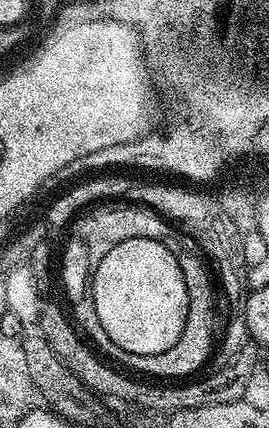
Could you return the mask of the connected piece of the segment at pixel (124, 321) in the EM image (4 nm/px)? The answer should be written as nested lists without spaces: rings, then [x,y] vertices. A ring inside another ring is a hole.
[[[136,237],[133,240],[123,241],[120,244],[113,245],[95,270],[95,277],[91,280],[91,296],[97,309],[97,317],[101,317],[101,329],[110,337],[113,345],[125,349],[129,353],[137,354],[157,354],[176,345],[178,337],[181,336],[182,329],[185,327],[186,306],[189,305],[189,297],[186,296],[185,282],[181,273],[181,267],[178,264],[178,257],[174,250],[167,248],[168,244],[162,239],[150,239],[149,237]]]

